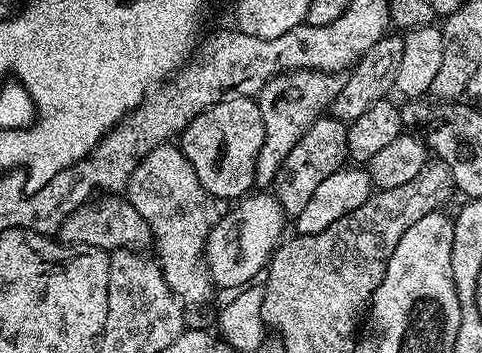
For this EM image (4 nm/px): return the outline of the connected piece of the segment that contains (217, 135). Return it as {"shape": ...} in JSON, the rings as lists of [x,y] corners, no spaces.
{"shape":[[[238,96],[217,102],[209,110],[197,114],[193,122],[181,133],[177,146],[189,158],[193,170],[197,170],[197,178],[201,182],[204,193],[208,197],[216,196],[219,200],[235,202],[248,195],[256,187],[255,167],[257,154],[261,154],[261,146],[265,142],[265,122],[261,122],[261,110],[252,97]]]}

